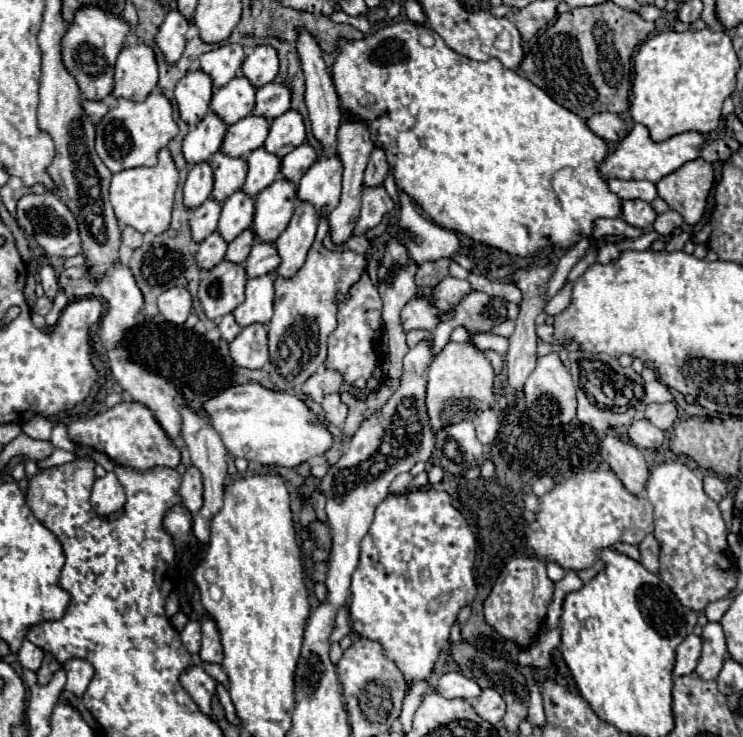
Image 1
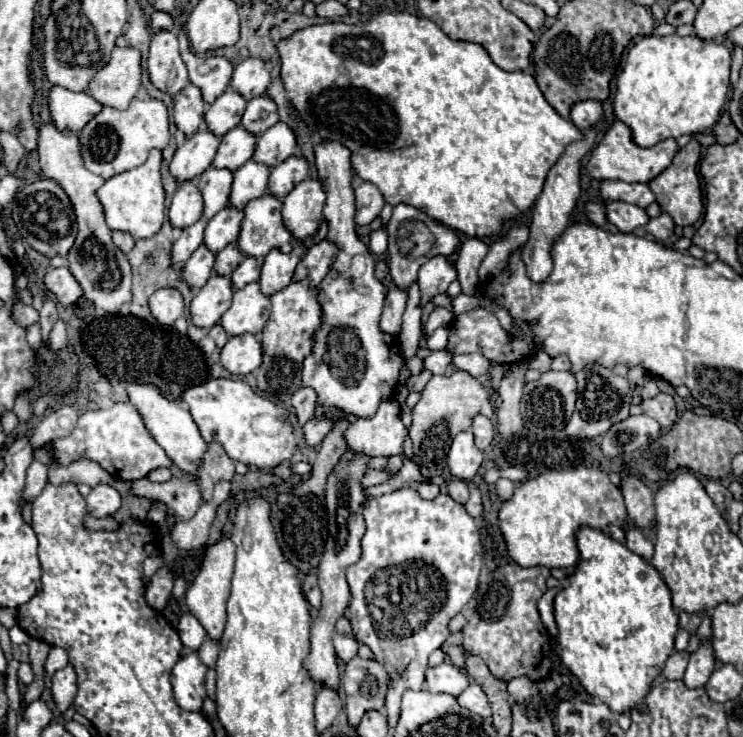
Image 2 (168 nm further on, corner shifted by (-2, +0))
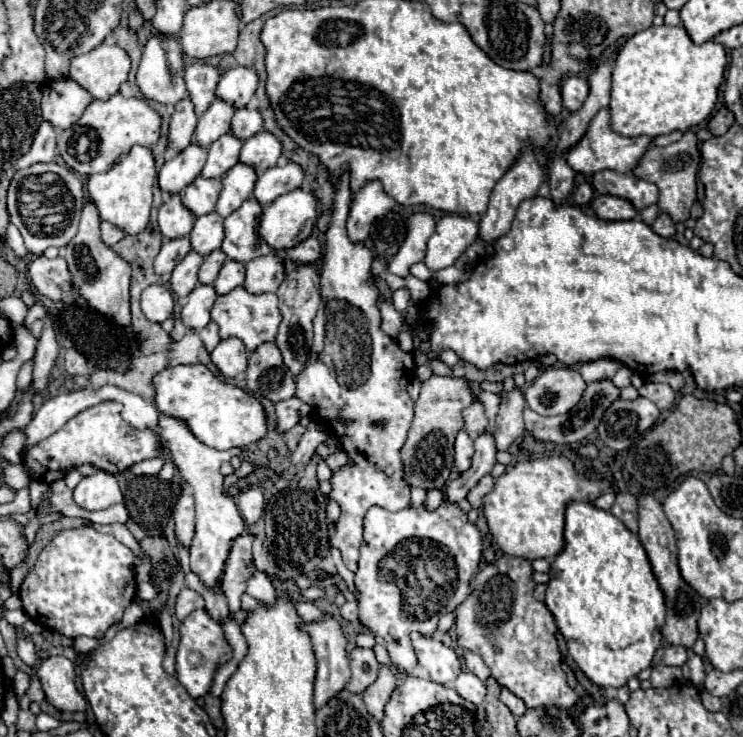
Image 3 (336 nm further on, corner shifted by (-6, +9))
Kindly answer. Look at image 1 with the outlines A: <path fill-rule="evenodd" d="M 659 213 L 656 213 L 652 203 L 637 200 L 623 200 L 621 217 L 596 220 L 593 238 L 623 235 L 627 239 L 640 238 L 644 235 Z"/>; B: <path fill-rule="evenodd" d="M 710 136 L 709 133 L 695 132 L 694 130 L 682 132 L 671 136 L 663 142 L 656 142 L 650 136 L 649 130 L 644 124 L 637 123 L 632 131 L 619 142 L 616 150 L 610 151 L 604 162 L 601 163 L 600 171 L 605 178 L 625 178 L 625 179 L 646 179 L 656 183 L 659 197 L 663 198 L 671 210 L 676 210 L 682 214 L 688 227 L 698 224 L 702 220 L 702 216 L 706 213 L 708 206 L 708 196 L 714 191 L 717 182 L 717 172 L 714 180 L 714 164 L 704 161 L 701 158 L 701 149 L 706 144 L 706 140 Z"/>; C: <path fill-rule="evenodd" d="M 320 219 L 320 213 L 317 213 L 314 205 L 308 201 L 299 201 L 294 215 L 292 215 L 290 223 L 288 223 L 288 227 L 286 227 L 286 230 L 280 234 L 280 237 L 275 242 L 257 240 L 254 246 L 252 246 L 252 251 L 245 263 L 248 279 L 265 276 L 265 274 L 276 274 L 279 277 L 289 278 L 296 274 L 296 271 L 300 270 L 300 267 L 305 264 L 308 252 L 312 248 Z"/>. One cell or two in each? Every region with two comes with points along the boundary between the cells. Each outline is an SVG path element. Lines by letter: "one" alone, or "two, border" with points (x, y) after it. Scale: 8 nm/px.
A: two, border (620, 217), (630, 225), (645, 230)
B: two, border (700, 157), (684, 163), (656, 183)
C: two, border (275, 242), (276, 252), (280, 259), (280, 263), (274, 271), (275, 273)

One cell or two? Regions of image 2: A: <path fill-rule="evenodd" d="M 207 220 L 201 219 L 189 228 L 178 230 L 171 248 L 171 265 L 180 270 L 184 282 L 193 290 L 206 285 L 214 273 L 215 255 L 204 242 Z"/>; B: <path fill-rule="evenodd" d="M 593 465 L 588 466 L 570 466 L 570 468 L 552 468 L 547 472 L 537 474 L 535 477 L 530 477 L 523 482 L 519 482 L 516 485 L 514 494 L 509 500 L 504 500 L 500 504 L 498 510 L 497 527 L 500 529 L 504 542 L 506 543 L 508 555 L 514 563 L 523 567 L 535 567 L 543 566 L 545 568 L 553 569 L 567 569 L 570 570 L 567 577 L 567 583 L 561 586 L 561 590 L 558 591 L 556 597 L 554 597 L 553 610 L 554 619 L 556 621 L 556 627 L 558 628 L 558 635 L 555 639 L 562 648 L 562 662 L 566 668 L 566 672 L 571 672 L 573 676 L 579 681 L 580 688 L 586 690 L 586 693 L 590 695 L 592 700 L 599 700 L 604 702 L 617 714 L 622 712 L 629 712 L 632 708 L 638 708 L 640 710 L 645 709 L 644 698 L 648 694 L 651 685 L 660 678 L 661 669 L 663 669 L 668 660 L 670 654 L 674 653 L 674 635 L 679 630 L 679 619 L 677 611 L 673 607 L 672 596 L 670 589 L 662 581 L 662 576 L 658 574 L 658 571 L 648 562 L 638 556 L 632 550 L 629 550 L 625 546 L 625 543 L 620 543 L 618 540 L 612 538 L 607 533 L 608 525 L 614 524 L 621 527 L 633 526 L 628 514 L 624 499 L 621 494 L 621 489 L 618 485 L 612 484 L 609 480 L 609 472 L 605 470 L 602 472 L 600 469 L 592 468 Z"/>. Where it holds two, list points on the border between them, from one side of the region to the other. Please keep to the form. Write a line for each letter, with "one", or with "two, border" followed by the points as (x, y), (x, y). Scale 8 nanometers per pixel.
A: two, border (202, 245), (185, 260), (180, 269)
B: two, border (606, 532), (589, 525), (582, 525), (575, 532), (575, 546), (579, 559), (572, 570)

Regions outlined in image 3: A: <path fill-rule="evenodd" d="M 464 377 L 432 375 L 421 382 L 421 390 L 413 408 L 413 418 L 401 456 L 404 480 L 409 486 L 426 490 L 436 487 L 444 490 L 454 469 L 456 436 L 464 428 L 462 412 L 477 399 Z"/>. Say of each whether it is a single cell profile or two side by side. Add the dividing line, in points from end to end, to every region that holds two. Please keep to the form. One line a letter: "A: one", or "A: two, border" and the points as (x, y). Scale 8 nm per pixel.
A: one

